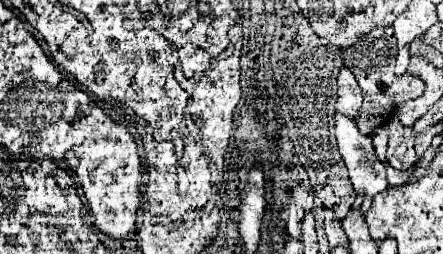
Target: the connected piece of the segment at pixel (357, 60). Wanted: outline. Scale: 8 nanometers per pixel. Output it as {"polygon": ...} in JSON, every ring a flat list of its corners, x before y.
{"polygon":[[375,27,361,41,357,41,355,45,351,45,343,51,343,61,351,69,351,73,357,77,357,83,363,91,363,107,361,107,359,117,355,119,355,123,363,135,371,135,375,127,385,123,399,103,403,103,407,99,415,99,423,93,421,81,415,81,411,75,397,77,393,73,395,59,397,59,397,41,395,41,391,27,385,27,385,29]]}

